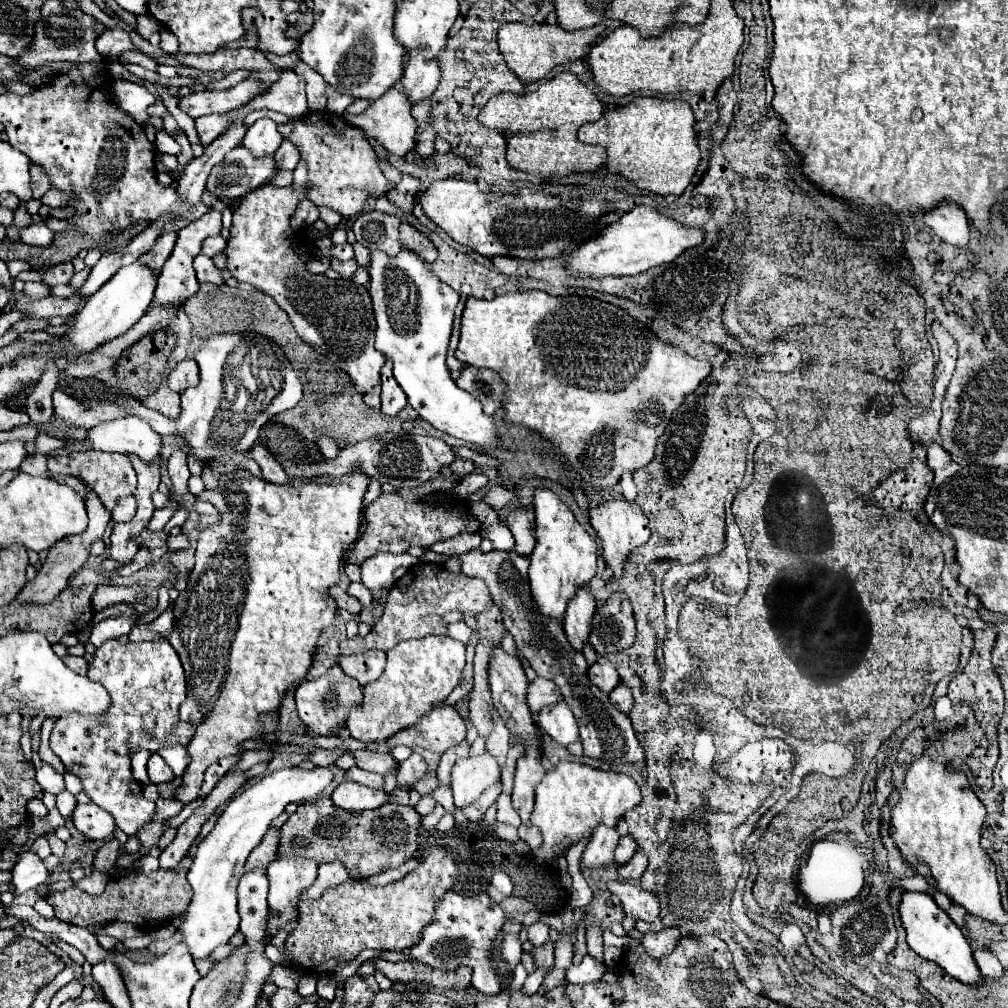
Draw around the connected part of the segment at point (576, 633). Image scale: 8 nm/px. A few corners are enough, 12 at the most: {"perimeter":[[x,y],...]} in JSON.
{"perimeter":[[587,588],[569,602],[565,636],[579,652],[589,638],[595,598]]}

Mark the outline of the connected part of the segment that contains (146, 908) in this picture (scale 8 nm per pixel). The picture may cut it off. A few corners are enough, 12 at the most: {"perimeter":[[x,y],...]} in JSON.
{"perimeter":[[179,868],[111,880],[101,896],[71,886],[47,894],[55,918],[91,928],[131,922],[143,930],[191,902]]}

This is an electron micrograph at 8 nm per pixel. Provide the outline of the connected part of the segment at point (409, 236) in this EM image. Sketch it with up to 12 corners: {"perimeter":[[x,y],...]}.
{"perimeter":[[401,224],[401,244],[427,264],[437,260],[431,240],[409,224]]}

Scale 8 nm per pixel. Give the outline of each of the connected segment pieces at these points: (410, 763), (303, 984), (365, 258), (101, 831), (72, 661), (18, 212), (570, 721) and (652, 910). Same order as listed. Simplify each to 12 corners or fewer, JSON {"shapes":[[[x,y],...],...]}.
{"shapes":[[[411,754],[399,766],[397,784],[411,790],[427,772],[425,760]],[[311,976],[299,980],[297,992],[308,997],[316,992],[317,980]],[[353,244],[359,268],[369,268],[371,252]],[[77,804],[73,824],[89,840],[113,834],[115,820],[97,804]],[[65,656],[65,662],[73,672],[85,676],[85,658]],[[21,201],[14,211],[13,225],[18,228],[29,226],[32,215]],[[565,702],[539,712],[539,728],[563,748],[579,738]],[[621,880],[609,882],[625,916],[653,922],[659,918],[655,894]]]}

